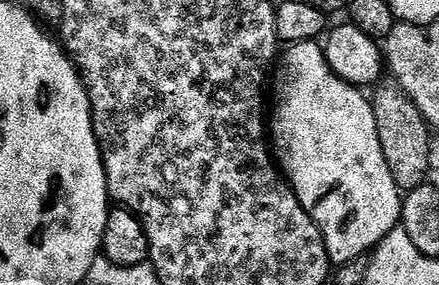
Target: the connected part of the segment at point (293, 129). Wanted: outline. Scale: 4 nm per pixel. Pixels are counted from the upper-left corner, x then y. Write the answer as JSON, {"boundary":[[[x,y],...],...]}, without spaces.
{"boundary":[[[314,40],[290,45],[274,69],[273,84],[274,80],[275,105],[269,108],[269,140],[280,173],[321,230],[332,265],[368,255],[394,228],[400,227],[403,218],[403,196],[389,170],[389,162],[385,162],[371,100],[333,71],[323,53],[323,44]]]}

